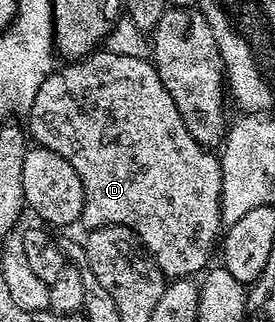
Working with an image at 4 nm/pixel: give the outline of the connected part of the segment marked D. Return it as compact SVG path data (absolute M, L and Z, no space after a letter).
M96 50L91 55L83 57L82 60L67 62L64 65L64 68L56 67L51 71L45 78L45 82L41 82L41 86L37 90L37 98L33 98L29 109L29 115L31 115L29 136L38 147L47 148L53 154L65 158L65 162L69 162L69 166L73 166L73 170L77 170L77 174L83 183L81 224L84 224L84 229L90 230L104 228L110 224L124 224L125 227L135 231L140 244L147 249L150 255L155 257L155 262L164 276L168 278L191 278L196 275L194 272L201 271L200 273L202 273L208 267L207 259L210 258L211 251L214 248L216 251L217 241L220 239L221 229L224 227L221 204L223 166L220 157L214 151L198 144L193 138L193 134L189 134L189 130L181 118L181 110L177 110L177 102L173 102L169 90L165 90L155 65L150 59L142 60L125 54L113 54L106 50Z

